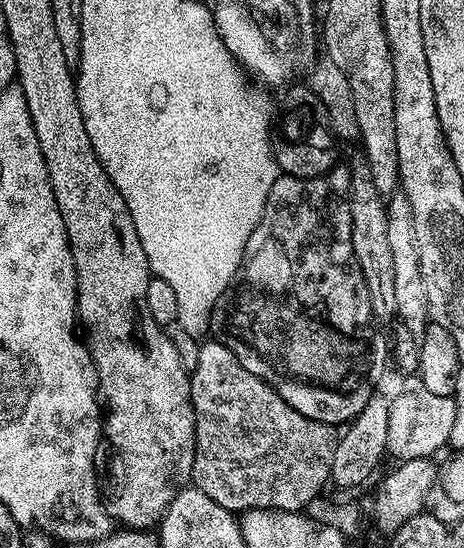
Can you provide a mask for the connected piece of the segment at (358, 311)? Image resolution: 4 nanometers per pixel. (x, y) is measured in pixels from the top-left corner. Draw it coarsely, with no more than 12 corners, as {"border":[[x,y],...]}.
{"border":[[349,167],[280,174],[210,334],[333,428],[374,396]]}

